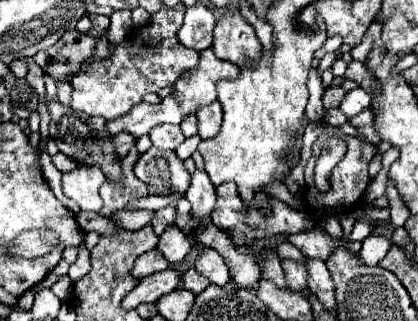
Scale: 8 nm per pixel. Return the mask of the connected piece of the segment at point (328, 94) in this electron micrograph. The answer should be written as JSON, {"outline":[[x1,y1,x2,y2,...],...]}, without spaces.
{"outline":[[339,86,339,88,325,88,323,92,323,106,325,108,337,108,341,104,345,96,345,90]]}

